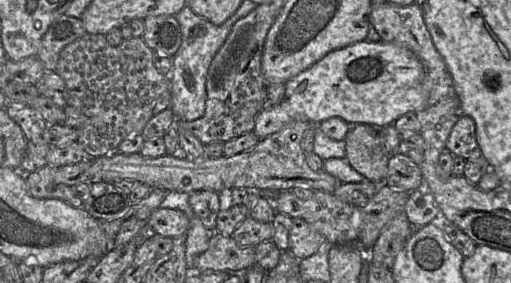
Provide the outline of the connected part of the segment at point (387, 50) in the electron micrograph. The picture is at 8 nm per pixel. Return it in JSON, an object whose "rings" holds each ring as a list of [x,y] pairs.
{"rings":[[[357,42],[328,53],[321,60],[285,82],[284,99],[279,104],[264,107],[258,113],[253,132],[259,139],[263,139],[297,121],[320,123],[331,117],[338,117],[348,124],[385,127],[394,124],[406,113],[417,113],[425,109],[427,98],[422,83],[423,78],[424,68],[421,62],[406,48],[386,42]]]}

